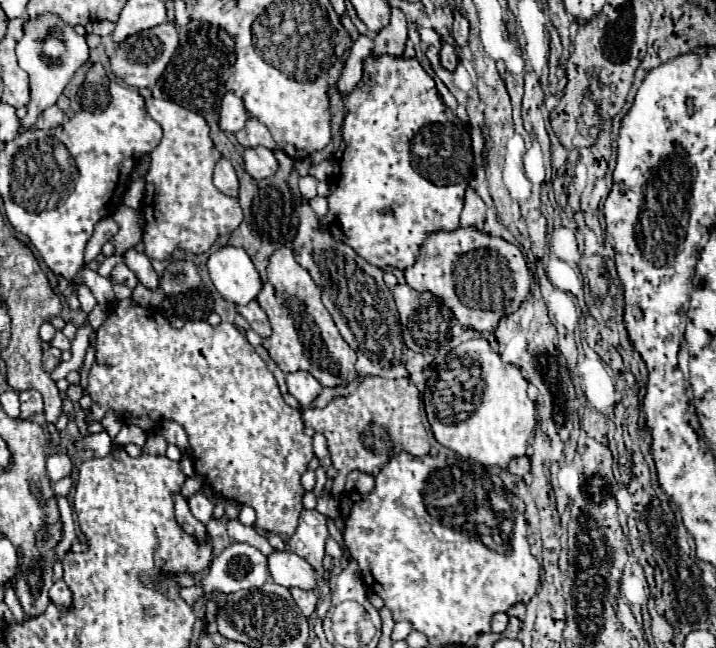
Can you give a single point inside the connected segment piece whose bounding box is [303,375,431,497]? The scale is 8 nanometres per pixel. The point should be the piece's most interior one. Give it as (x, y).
(382, 417)

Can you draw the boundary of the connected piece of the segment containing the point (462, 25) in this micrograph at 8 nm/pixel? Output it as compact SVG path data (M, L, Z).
M455 11L455 23L453 23L453 37L459 47L467 47L467 37L469 37L469 21Z

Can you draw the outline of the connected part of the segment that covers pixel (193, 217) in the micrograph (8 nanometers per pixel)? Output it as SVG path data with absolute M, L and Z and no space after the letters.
M145 99L147 113L163 127L161 143L151 151L149 171L145 175L145 195L141 201L143 215L143 253L149 259L165 261L175 249L205 253L221 235L227 235L243 221L239 201L221 193L211 177L221 153L209 137L207 121L167 99Z

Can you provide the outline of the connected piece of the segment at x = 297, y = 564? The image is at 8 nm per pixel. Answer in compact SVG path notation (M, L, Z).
M275 551L269 557L269 573L273 581L283 587L315 589L317 585L315 569L303 557L291 551Z

